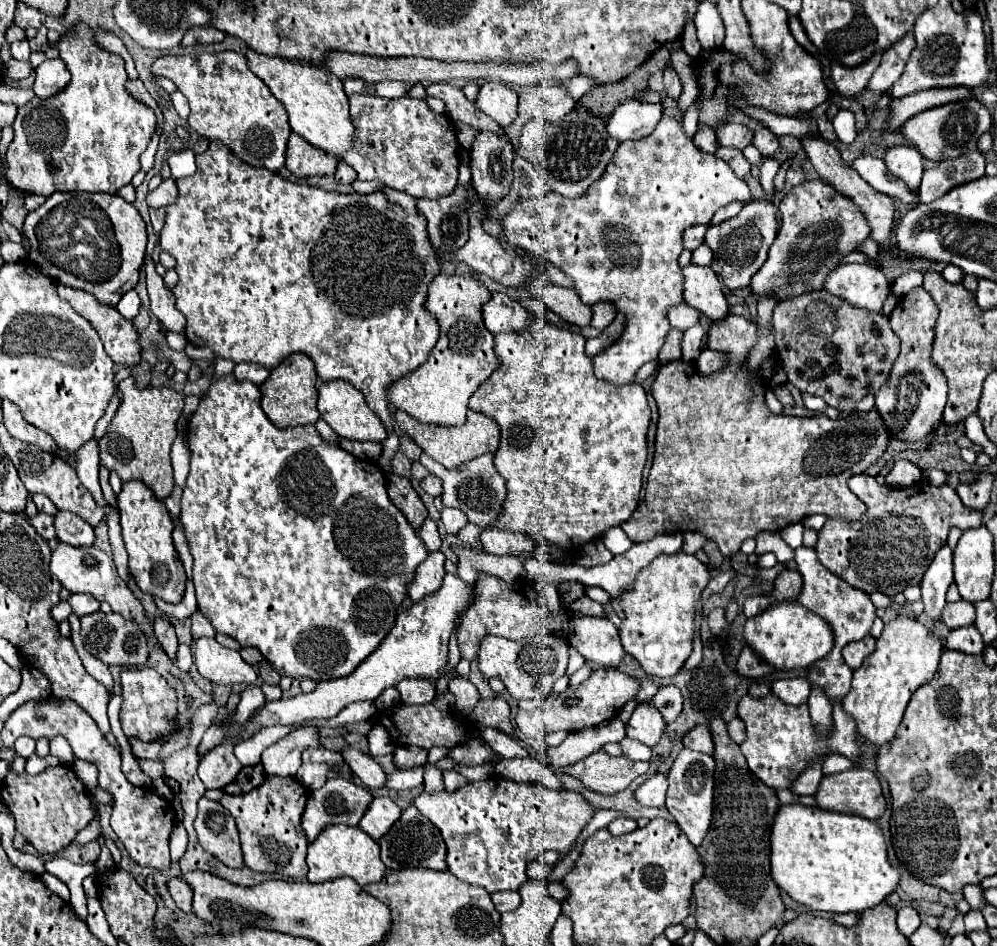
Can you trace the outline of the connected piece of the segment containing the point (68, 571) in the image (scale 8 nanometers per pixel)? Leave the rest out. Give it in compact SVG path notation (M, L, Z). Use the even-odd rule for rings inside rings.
M58 544L56 550L52 552L50 570L62 582L62 586L68 588L70 592L86 592L86 594L92 594L98 602L108 602L114 612L122 614L128 620L134 620L140 626L140 630L146 634L146 638L154 638L154 628L152 628L150 618L146 616L146 610L142 608L140 600L132 594L132 590L126 586L126 582L118 576L114 560L106 552L94 546L72 548L66 544Z

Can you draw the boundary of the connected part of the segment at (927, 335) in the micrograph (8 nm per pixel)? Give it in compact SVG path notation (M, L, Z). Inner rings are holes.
M914 288L902 296L890 314L892 330L902 340L900 356L896 358L888 380L876 392L876 410L882 414L890 432L906 442L918 442L928 436L942 420L948 400L948 384L944 372L930 360L938 306L924 288Z

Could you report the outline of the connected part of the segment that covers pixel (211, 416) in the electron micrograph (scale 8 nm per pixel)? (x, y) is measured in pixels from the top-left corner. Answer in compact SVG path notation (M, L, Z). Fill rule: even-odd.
M226 374L210 384L202 396L196 412L188 420L188 448L190 448L190 474L184 486L180 524L184 526L190 552L194 556L194 584L198 608L210 618L218 634L226 634L240 642L240 646L258 648L264 658L276 668L278 674L290 678L312 678L312 680L334 680L352 674L352 670L372 654L390 628L396 622L396 612L406 598L406 588L412 582L416 568L426 560L428 550L410 526L406 516L390 502L386 492L384 472L378 464L358 460L336 444L326 442L314 424L278 428L274 426L260 408L262 392L258 386L246 380L236 380L234 374Z

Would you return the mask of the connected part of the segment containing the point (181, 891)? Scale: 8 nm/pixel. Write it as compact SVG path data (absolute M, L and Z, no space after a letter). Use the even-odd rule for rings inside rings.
M172 878L168 882L168 892L180 910L188 910L188 912L192 910L192 902L190 902L192 892L190 892L190 886L186 886L186 882L182 882L182 878Z

